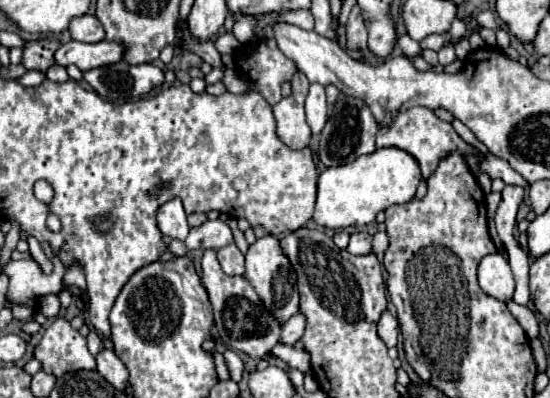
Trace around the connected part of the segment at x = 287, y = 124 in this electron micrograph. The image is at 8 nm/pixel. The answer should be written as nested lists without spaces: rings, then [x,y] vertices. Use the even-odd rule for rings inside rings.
[[[297,72],[291,80],[291,96],[281,98],[273,106],[273,114],[277,120],[277,134],[279,138],[291,146],[293,150],[301,150],[309,146],[311,140],[311,128],[305,120],[305,96],[309,88],[309,80],[303,72]]]

